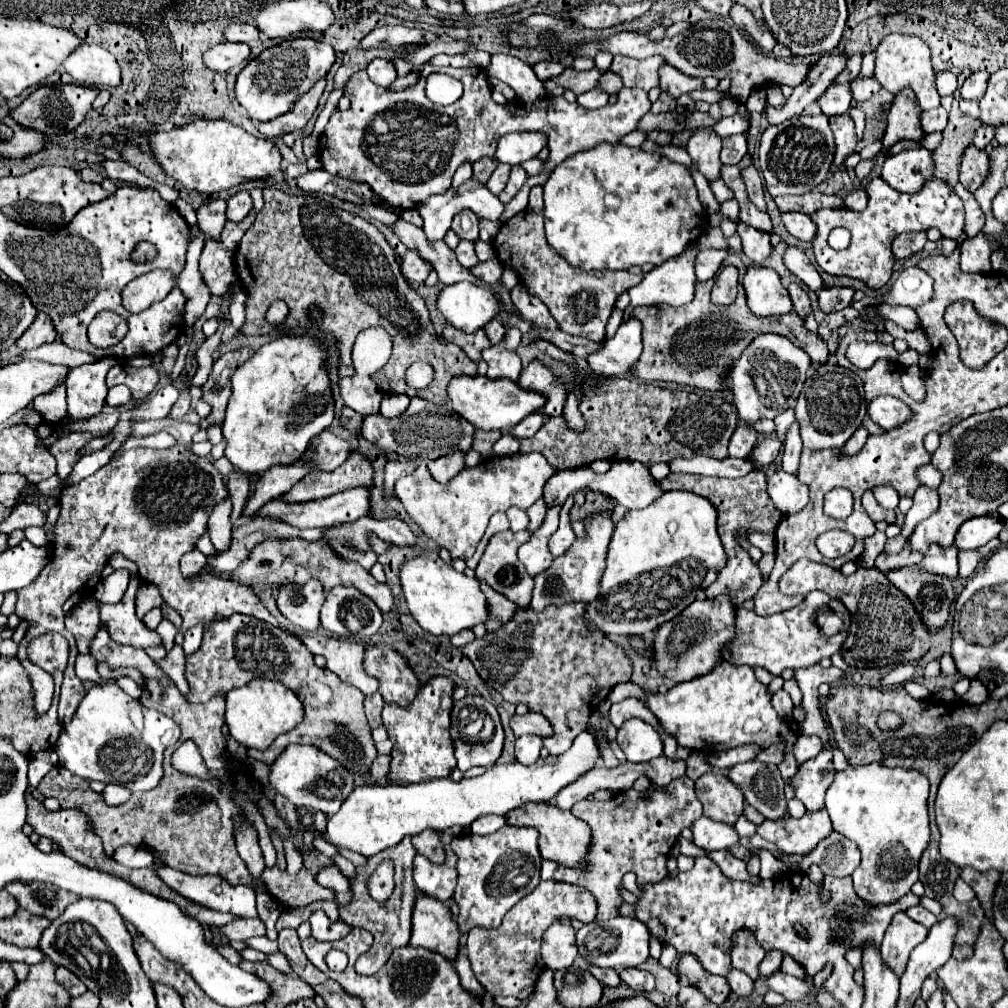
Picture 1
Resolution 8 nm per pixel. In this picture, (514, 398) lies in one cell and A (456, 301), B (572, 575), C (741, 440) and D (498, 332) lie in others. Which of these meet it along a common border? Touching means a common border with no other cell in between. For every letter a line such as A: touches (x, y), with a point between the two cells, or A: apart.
A: apart
B: apart
C: apart
D: apart

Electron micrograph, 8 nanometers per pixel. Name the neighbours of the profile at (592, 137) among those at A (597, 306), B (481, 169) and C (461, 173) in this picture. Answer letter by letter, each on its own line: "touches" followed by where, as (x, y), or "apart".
A: touches (515, 215)
B: touches (483, 157)
C: touches (456, 169)

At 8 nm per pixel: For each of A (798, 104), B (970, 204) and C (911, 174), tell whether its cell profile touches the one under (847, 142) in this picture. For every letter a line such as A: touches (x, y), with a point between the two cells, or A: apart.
A: apart
B: apart
C: apart

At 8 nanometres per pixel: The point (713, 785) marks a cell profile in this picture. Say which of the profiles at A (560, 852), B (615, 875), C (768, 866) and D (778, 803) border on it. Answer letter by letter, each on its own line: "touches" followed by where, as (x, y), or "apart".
A: apart
B: touches (698, 798)
C: apart
D: touches (737, 787)

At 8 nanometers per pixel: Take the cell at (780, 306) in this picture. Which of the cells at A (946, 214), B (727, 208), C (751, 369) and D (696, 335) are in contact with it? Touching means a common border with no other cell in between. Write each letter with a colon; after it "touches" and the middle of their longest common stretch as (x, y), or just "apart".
A: apart
B: apart
C: apart
D: touches (763, 315)

